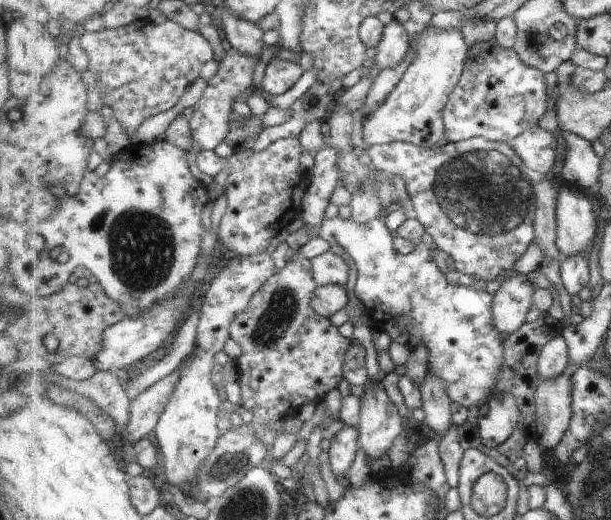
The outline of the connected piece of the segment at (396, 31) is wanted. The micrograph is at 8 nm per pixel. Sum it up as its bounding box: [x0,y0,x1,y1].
[374,18,412,69]

